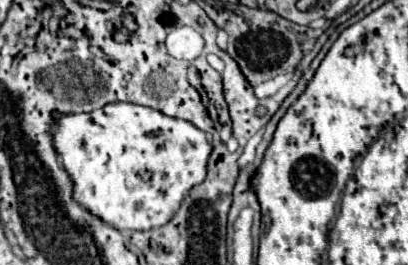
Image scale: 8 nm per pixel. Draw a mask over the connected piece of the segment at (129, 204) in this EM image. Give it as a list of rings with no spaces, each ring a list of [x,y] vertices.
[[[109,103],[91,113],[59,115],[53,131],[53,143],[59,157],[75,183],[75,199],[119,231],[145,231],[165,225],[179,209],[185,193],[203,183],[207,175],[207,161],[213,151],[207,133],[185,119],[167,117],[151,107],[133,103]]]

